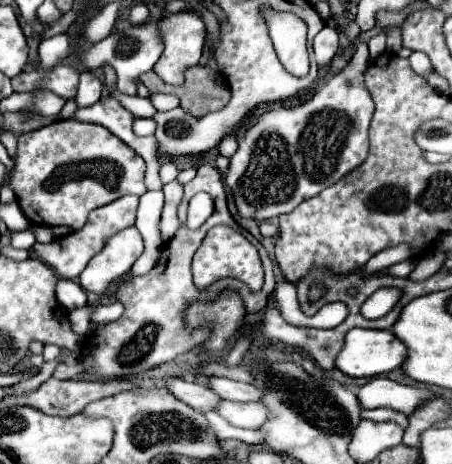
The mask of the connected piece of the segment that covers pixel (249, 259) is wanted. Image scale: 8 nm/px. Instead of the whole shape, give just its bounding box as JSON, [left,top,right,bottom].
[193,225,263,293]

